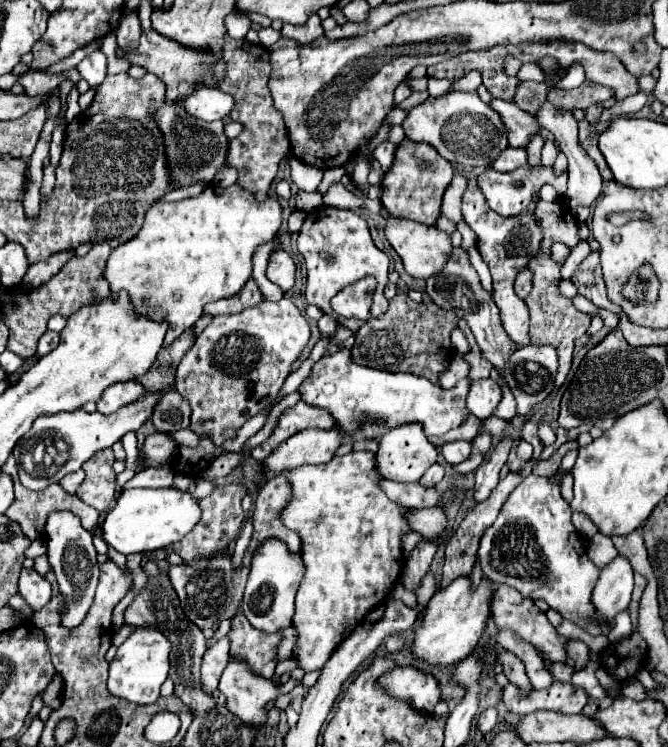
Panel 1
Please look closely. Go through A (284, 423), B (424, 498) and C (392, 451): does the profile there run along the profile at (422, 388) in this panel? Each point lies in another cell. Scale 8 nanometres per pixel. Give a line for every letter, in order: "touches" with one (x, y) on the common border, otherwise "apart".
A: touches (319, 408)
B: apart
C: touches (404, 424)

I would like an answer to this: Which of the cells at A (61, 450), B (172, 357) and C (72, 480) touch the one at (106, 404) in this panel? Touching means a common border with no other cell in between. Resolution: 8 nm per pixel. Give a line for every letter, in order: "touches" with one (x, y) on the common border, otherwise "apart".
A: touches (120, 407)
B: touches (141, 384)
C: apart

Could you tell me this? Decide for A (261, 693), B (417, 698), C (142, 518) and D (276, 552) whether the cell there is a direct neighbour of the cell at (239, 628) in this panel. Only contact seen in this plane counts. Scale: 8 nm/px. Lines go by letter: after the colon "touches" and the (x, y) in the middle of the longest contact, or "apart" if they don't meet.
A: touches (251, 666)
B: apart
C: apart
D: touches (257, 627)

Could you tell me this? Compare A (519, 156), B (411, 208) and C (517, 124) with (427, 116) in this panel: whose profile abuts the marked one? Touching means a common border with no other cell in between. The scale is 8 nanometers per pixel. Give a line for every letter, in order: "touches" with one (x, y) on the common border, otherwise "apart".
A: touches (498, 154)
B: touches (432, 147)
C: touches (502, 122)

